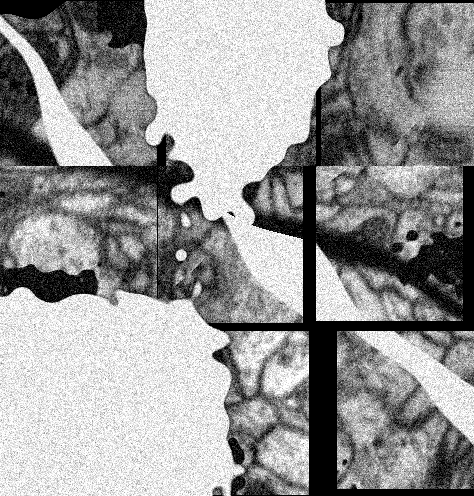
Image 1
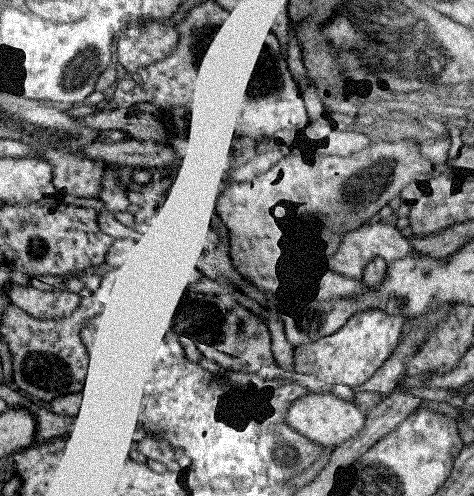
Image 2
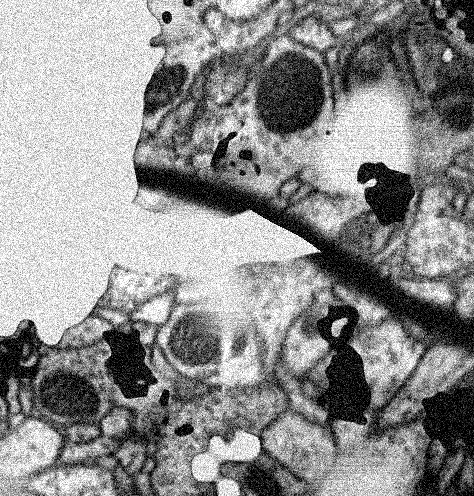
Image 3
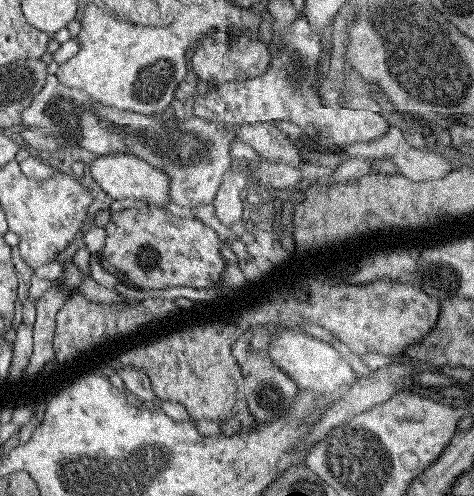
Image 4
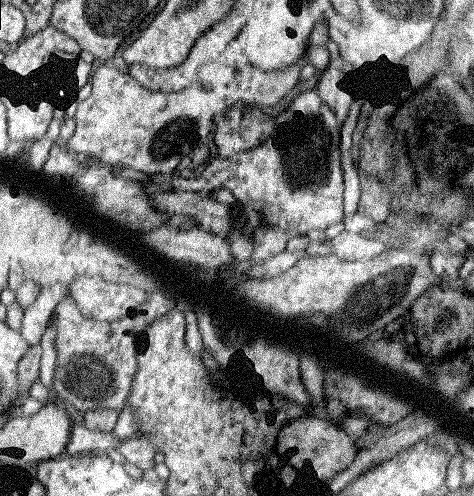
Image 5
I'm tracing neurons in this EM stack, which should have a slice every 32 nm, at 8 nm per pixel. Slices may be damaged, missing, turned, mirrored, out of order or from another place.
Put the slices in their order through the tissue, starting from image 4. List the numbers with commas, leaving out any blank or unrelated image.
4, 2, 5, 3, 1

